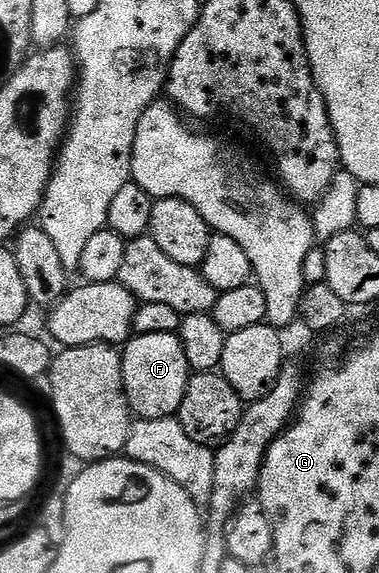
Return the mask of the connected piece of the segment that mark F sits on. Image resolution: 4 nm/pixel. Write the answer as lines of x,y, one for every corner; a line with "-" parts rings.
179,333
136,334
123,343
122,372
128,407
137,419
158,420
179,415
182,396
186,396
190,371
186,352
182,352

